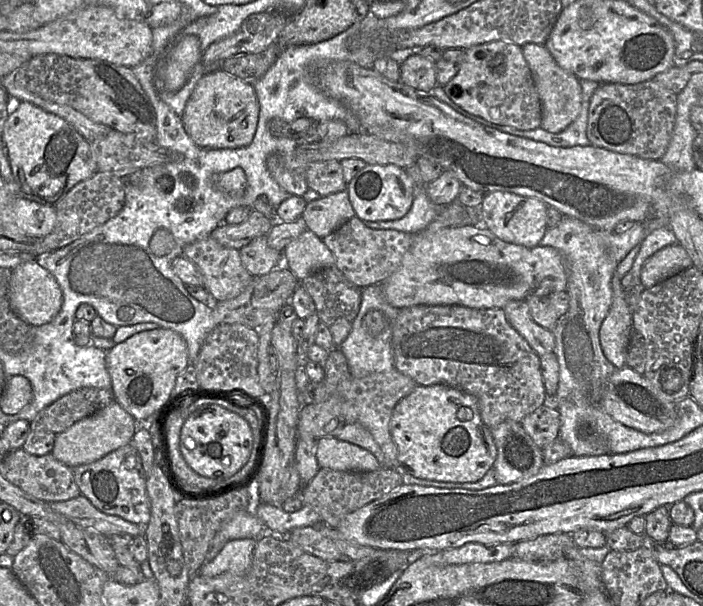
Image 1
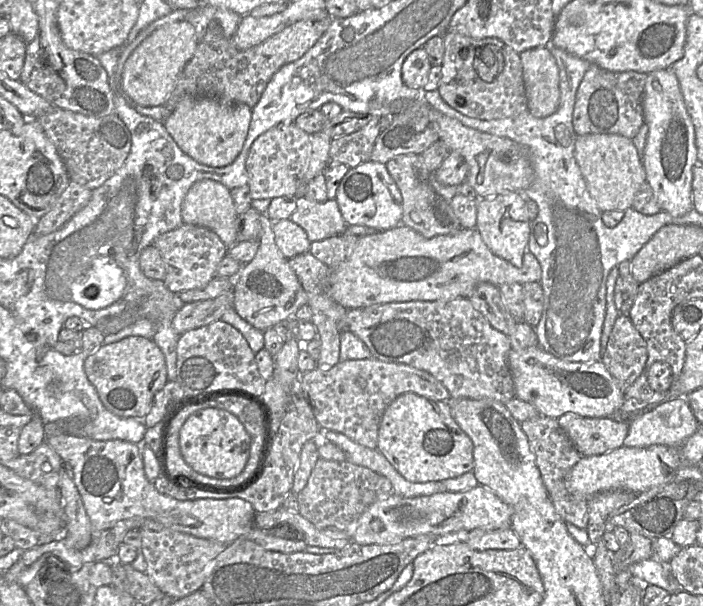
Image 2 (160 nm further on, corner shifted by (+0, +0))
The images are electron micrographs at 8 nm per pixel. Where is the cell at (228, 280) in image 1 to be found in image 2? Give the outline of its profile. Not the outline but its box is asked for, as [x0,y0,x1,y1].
[153,223,229,294]

